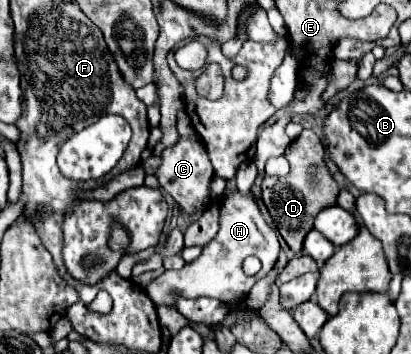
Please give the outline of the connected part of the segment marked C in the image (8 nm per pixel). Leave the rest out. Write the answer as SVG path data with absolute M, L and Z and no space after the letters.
M181 135L175 145L167 147L163 153L163 165L157 171L157 179L161 187L187 211L187 213L201 213L209 205L209 185L213 179L213 167L209 163L205 145L201 143L199 135Z

